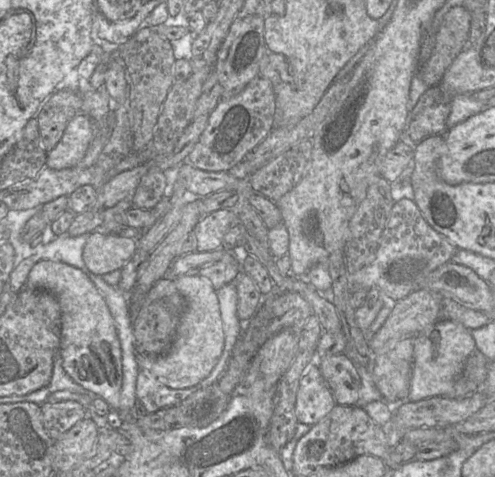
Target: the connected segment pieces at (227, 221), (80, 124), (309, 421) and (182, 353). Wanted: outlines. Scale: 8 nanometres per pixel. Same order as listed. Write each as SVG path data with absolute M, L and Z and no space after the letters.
M221 209L203 215L194 227L197 251L208 252L222 248L225 234L236 222L235 209Z
M79 113L68 122L55 148L47 153L46 167L53 170L76 167L85 157L94 135L95 126L91 118Z
M313 363L300 380L296 396L295 414L302 424L314 426L323 420L336 405L335 398L322 376L317 363Z
M200 275L174 277L178 291L186 300L186 309L176 330L175 340L166 353L158 357L137 354L140 369L147 369L165 386L184 389L199 384L217 365L225 343L217 290Z

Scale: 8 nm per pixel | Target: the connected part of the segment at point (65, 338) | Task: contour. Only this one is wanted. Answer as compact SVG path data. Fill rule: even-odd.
M41 260L29 272L24 288L43 289L52 293L58 300L61 309L61 344L59 356L66 373L85 390L104 399L117 410L123 383L122 350L114 319L95 284L80 269L63 262Z

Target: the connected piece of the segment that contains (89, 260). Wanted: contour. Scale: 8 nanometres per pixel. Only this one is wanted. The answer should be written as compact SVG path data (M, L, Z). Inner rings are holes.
M92 232L83 249L83 261L96 275L121 270L138 250L137 240L115 234Z

